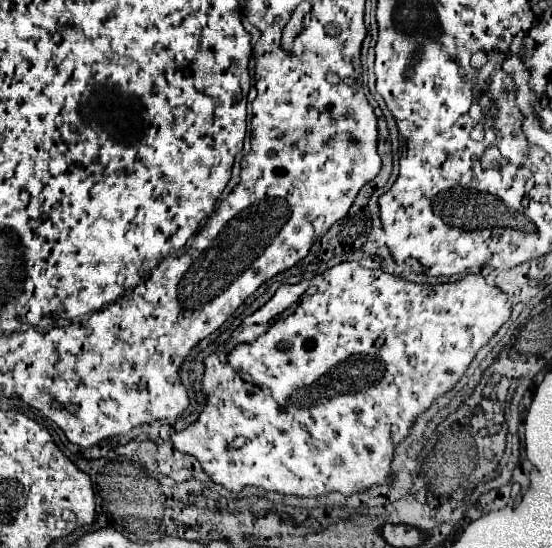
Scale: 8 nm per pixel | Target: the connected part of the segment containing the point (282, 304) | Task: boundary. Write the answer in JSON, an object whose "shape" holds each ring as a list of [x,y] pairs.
{"shape":[[[339,263],[333,269],[315,275],[313,279],[301,281],[297,285],[281,285],[277,293],[243,325],[251,323],[271,323],[269,331],[252,342],[238,343],[227,357],[227,363],[221,363],[219,355],[209,355],[205,359],[205,377],[203,377],[203,391],[207,395],[207,407],[199,415],[195,423],[191,423],[185,431],[175,433],[173,445],[187,455],[199,459],[201,467],[209,473],[209,477],[227,487],[229,491],[241,491],[247,485],[263,487],[267,491],[279,491],[287,495],[299,497],[319,497],[327,495],[329,491],[339,491],[343,495],[351,495],[353,491],[363,491],[371,485],[389,485],[391,481],[391,459],[393,449],[399,441],[405,439],[411,423],[419,413],[423,413],[433,399],[449,391],[465,373],[467,365],[475,357],[475,353],[499,331],[499,327],[509,319],[511,307],[507,303],[507,295],[497,287],[485,283],[481,275],[467,275],[457,283],[441,283],[441,285],[425,285],[425,283],[411,283],[407,279],[365,269],[359,263]]]}

